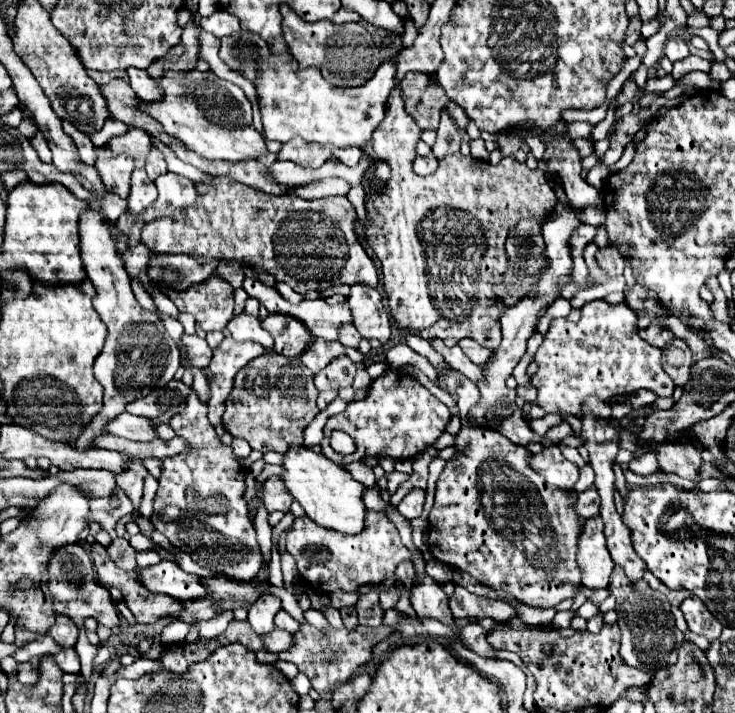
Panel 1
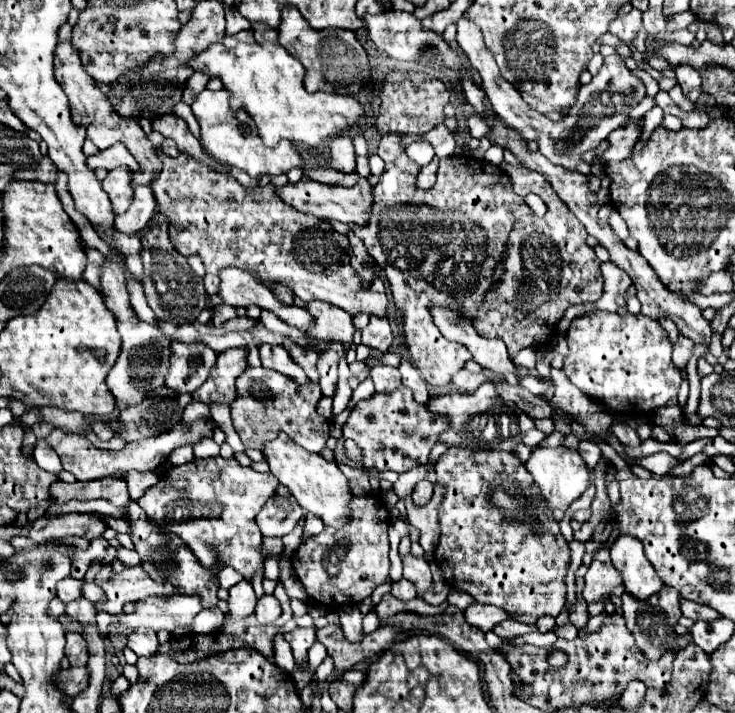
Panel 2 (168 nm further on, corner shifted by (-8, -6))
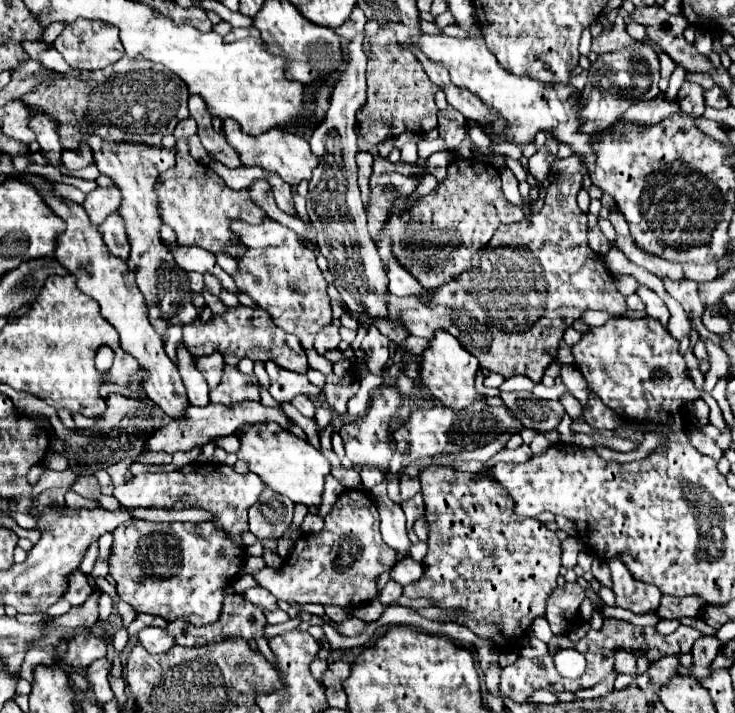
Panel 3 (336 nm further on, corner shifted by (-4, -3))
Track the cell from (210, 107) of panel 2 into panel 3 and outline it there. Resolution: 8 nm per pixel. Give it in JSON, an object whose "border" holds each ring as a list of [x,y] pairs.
{"border":[[[225,120],[221,126],[221,132],[223,132],[225,140],[229,142],[229,146],[239,154],[243,166],[261,166],[265,170],[277,172],[291,186],[297,186],[301,180],[309,180],[311,170],[317,164],[317,160],[309,148],[309,142],[297,134],[273,128],[271,132],[265,132],[263,138],[251,138],[251,136],[241,134],[239,124],[235,124],[233,120]]]}

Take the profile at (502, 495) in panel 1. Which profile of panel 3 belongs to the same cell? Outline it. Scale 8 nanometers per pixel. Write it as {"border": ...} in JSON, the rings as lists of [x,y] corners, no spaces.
{"border":[[[433,464],[421,470],[419,480],[423,484],[421,492],[425,502],[425,518],[429,524],[429,550],[423,560],[425,574],[419,582],[403,588],[403,594],[407,598],[431,598],[439,608],[449,612],[463,610],[465,616],[453,616],[455,622],[471,628],[481,638],[493,640],[495,646],[523,638],[533,618],[545,614],[545,604],[557,588],[555,580],[561,570],[561,542],[557,534],[537,518],[517,516],[513,512],[515,502],[509,490],[491,476],[467,474],[455,470],[453,466]]]}

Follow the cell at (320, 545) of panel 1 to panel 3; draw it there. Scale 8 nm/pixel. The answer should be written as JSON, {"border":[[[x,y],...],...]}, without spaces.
{"border":[[[347,490],[339,494],[333,510],[325,516],[325,526],[317,534],[303,534],[281,570],[271,572],[263,568],[257,574],[257,582],[267,588],[277,600],[289,600],[297,604],[323,604],[355,608],[371,602],[377,594],[377,576],[389,570],[397,562],[395,552],[383,544],[379,534],[379,512],[365,490]]]}

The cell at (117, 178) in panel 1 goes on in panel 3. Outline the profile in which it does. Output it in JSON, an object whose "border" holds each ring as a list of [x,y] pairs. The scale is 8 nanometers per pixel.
{"border":[[[97,186],[93,192],[87,194],[83,208],[87,210],[89,218],[93,224],[101,224],[111,212],[115,212],[119,208],[121,200],[119,200],[119,188],[115,186]]]}

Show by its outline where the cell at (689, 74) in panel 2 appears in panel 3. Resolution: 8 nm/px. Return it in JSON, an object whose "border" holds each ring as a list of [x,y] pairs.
{"border":[[[685,80],[683,86],[679,88],[679,94],[677,94],[679,108],[681,108],[685,114],[697,114],[697,116],[701,116],[703,110],[705,110],[703,94],[705,94],[705,88],[703,88],[703,86]]]}

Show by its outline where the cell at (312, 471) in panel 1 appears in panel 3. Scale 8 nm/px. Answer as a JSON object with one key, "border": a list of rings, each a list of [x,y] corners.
{"border":[[[267,422],[267,424],[259,424],[243,432],[241,450],[237,452],[237,456],[239,460],[247,460],[249,470],[259,474],[261,480],[269,488],[273,488],[279,494],[289,496],[295,504],[305,504],[307,508],[321,506],[323,482],[325,482],[325,476],[329,476],[331,472],[331,464],[307,440],[287,432],[275,422]]]}

